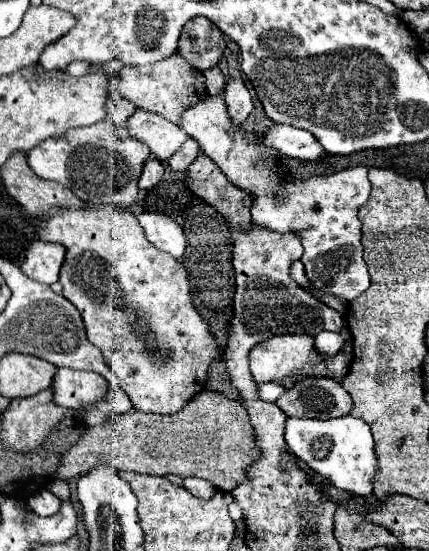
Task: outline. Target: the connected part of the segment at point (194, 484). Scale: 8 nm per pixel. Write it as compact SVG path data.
M183 478L183 482L185 482L185 488L197 498L211 498L217 492L215 486L203 478Z

